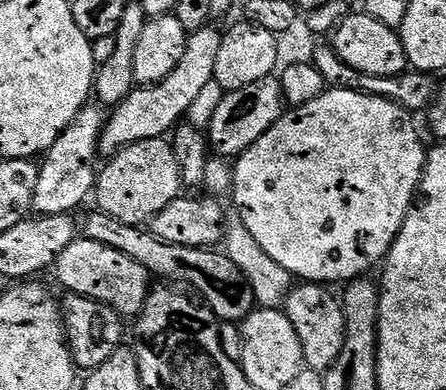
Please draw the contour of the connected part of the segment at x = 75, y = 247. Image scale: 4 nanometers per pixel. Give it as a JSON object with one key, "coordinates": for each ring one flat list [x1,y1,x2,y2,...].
{"coordinates":[[74,237,73,242,58,256,56,270,62,291,107,304,115,308,115,312,121,315,122,319,136,319,144,312,145,305,149,302,151,275,143,268,143,264,131,260,131,256,123,256,123,252,115,252,115,248,107,248,107,244,99,244,90,238]]}

